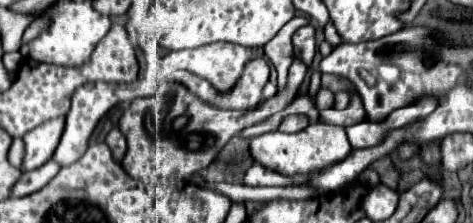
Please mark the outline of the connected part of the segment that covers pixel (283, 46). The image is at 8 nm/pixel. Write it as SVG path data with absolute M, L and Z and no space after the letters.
M300 16L300 18L292 18L280 32L274 40L270 40L266 46L264 46L264 52L266 56L272 60L274 68L278 70L278 88L282 88L286 84L286 74L288 74L288 66L292 64L294 56L292 56L292 34L306 26L310 20Z

